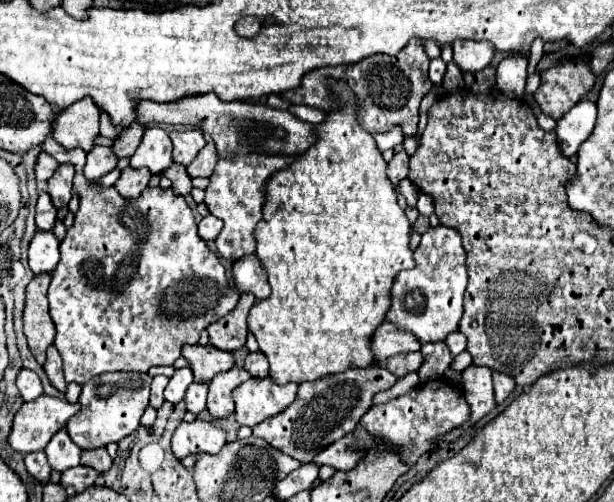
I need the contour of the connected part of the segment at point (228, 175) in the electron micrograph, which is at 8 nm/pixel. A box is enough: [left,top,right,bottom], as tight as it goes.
[206,152,296,262]

